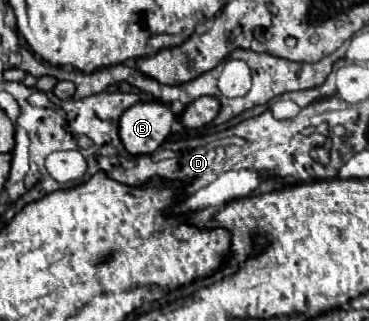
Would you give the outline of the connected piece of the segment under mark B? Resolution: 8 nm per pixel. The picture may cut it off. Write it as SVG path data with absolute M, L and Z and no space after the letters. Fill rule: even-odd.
M159 100L137 102L121 116L119 136L131 156L151 154L169 136L175 114Z

